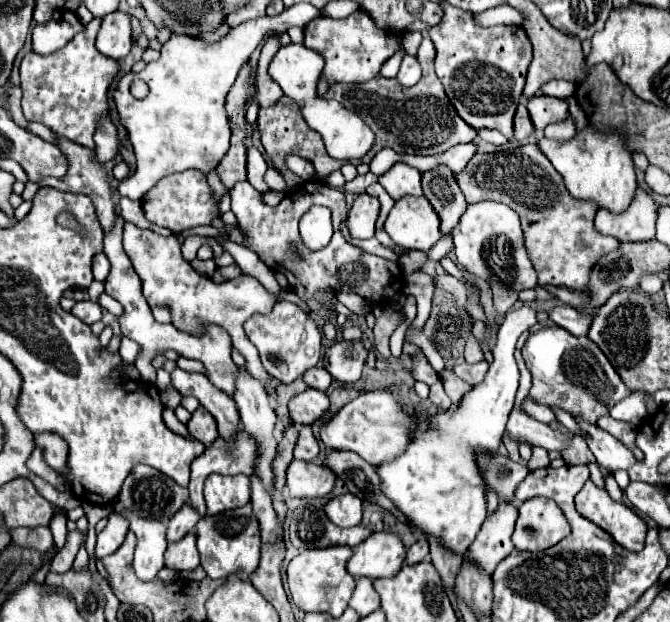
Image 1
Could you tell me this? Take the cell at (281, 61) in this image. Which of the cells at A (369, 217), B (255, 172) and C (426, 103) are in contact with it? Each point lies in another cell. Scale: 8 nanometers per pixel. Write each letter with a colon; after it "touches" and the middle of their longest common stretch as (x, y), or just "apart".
A: apart
B: apart
C: touches (361, 119)

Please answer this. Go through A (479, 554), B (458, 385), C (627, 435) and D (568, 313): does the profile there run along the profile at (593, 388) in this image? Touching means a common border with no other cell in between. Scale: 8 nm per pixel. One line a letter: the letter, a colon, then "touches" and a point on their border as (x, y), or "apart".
A: apart
B: apart
C: touches (600, 417)
D: touches (569, 331)

